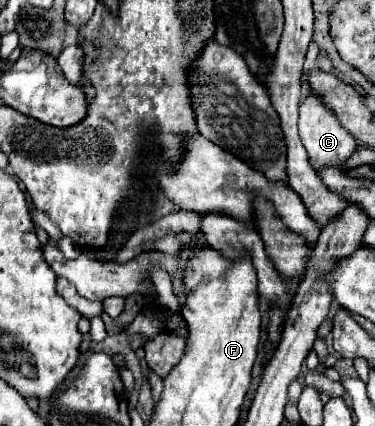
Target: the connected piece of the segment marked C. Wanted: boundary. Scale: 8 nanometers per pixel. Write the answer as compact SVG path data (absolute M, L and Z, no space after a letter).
M311 89L305 101L299 105L299 135L309 153L309 161L315 169L321 165L341 165L357 147L353 135L339 123L337 115Z

